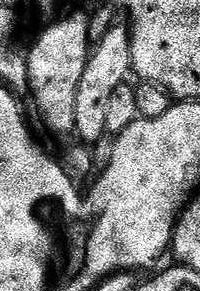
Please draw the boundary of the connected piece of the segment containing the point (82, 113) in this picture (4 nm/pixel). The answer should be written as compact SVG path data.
M115 23L103 39L94 42L87 58L85 75L81 75L81 83L77 87L74 136L83 140L80 142L91 143L87 141L99 141L108 136L109 99L113 99L113 91L117 91L117 87L124 84L132 73L131 34L126 24Z

